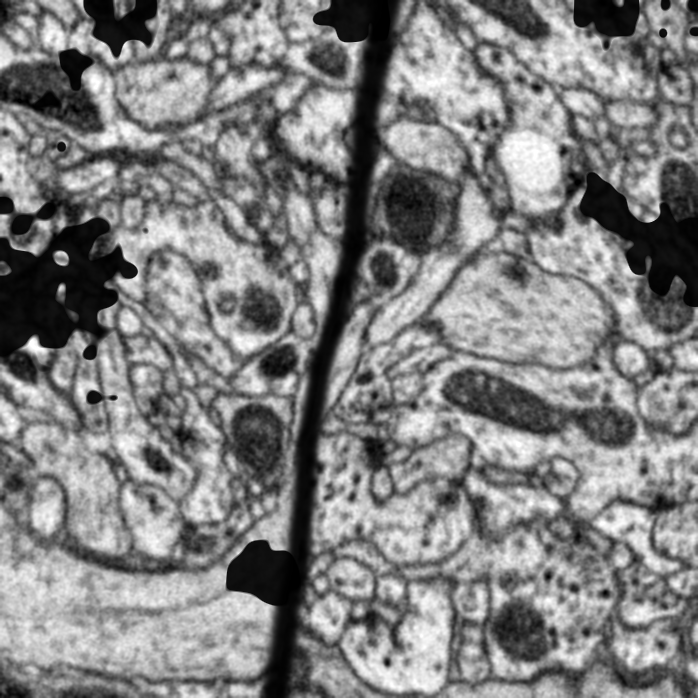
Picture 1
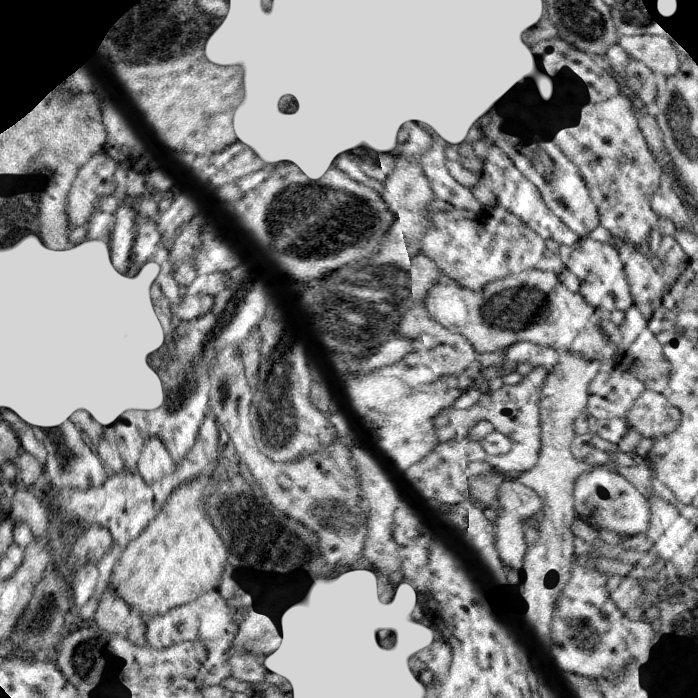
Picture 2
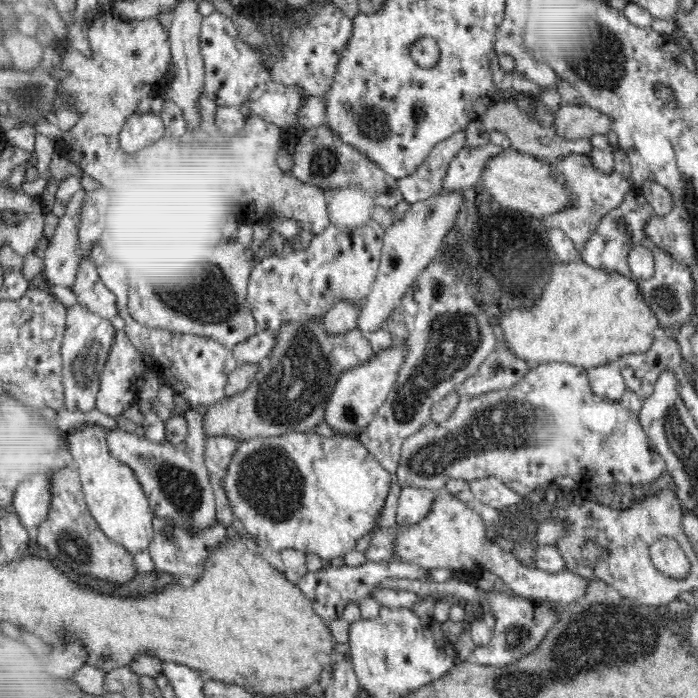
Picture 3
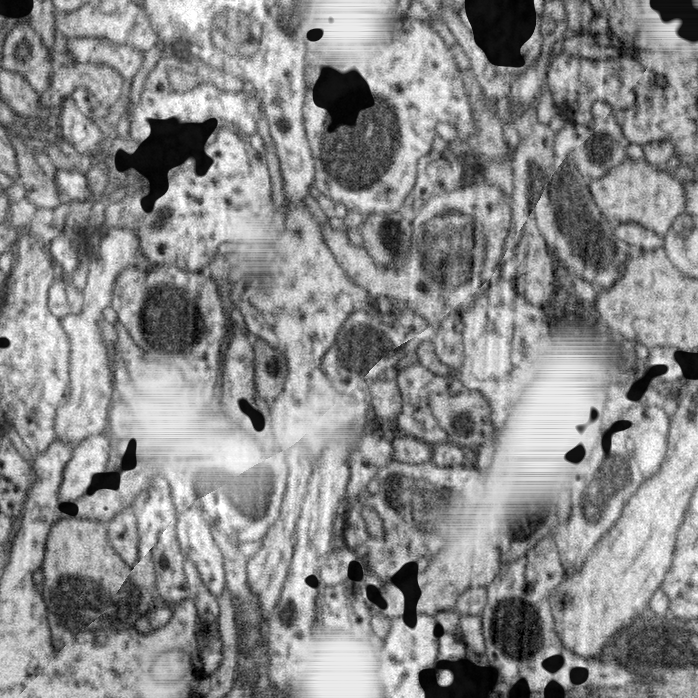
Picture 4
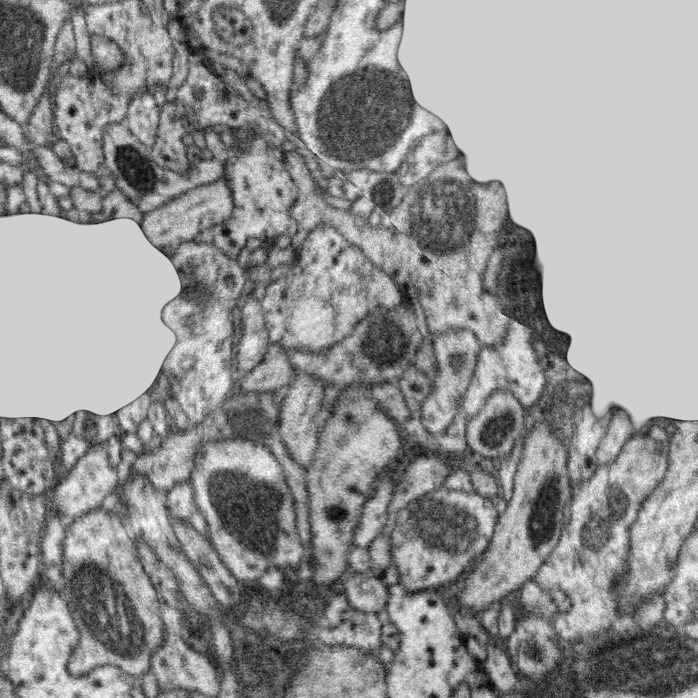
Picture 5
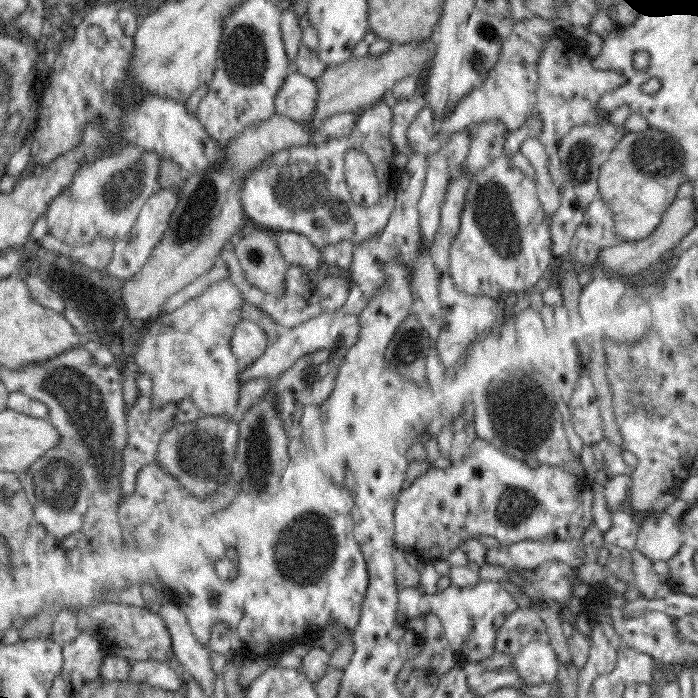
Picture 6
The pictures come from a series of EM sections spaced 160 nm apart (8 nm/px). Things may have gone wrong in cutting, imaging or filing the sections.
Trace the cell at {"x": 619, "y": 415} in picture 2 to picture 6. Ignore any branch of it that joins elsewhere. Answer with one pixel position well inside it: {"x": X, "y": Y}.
{"x": 472, "y": 618}

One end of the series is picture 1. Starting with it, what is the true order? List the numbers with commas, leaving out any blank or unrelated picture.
1, 3, 2, 5, 4, 6

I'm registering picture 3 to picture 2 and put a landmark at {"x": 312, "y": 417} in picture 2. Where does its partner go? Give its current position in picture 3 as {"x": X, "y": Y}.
{"x": 417, "y": 326}

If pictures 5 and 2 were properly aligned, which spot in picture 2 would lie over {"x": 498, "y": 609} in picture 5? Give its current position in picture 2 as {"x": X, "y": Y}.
{"x": 128, "y": 215}

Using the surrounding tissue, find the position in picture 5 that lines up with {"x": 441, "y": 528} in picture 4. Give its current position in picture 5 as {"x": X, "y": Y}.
{"x": 464, "y": 547}

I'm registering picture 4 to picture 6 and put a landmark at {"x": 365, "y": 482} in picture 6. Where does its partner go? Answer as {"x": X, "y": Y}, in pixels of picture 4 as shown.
{"x": 308, "y": 215}

